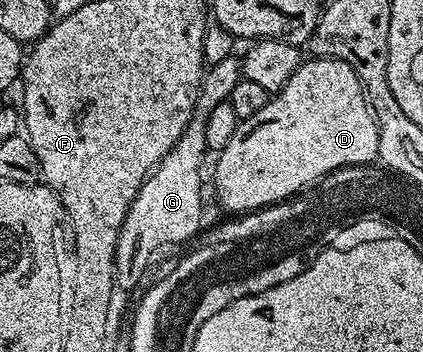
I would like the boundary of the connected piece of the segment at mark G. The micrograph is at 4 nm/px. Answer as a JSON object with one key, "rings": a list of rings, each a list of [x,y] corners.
{"rings":[[[229,56],[219,62],[210,64],[206,68],[205,76],[201,78],[201,87],[197,91],[197,102],[193,108],[193,117],[187,123],[179,143],[164,157],[149,174],[149,178],[139,187],[127,215],[123,219],[123,227],[119,231],[119,239],[115,243],[115,282],[116,288],[136,290],[142,278],[142,272],[146,270],[147,263],[153,257],[162,252],[164,245],[177,245],[180,241],[189,241],[197,233],[201,225],[201,160],[207,156],[205,148],[205,128],[207,127],[207,115],[211,115],[214,107],[219,103],[228,101],[231,91],[235,91],[235,83],[242,81],[241,63],[236,56]]]}

